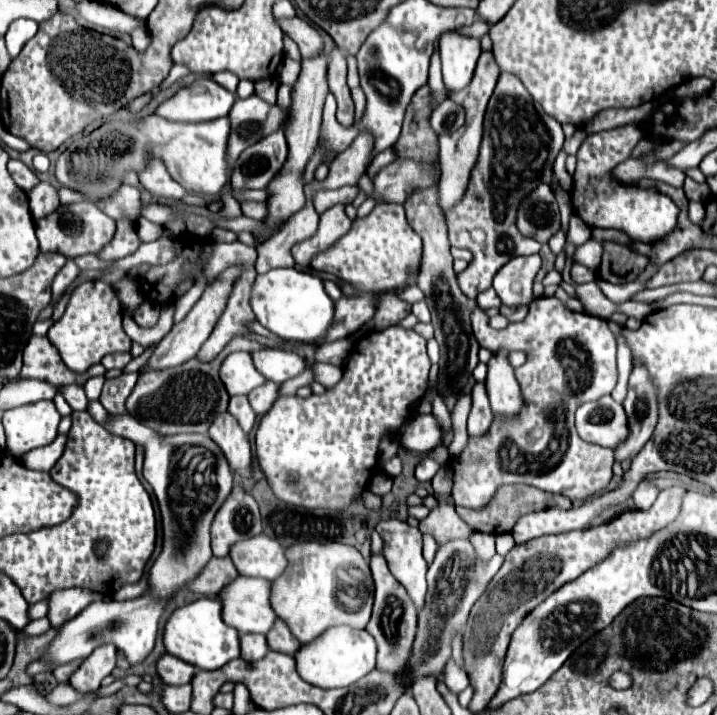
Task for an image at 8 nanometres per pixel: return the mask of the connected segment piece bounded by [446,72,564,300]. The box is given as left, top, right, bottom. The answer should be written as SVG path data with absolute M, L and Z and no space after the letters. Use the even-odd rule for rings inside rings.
M500 74L500 80L496 84L496 92L492 94L486 116L484 116L484 134L482 134L482 144L480 144L480 154L478 160L470 172L468 188L458 204L454 204L446 212L446 224L448 224L448 238L450 244L456 248L468 248L472 252L472 262L468 264L466 270L458 272L458 286L462 292L476 300L476 296L492 286L494 274L514 256L524 256L524 254L536 254L540 252L540 244L534 242L532 238L526 238L518 232L516 228L516 212L520 202L538 186L538 184L550 184L552 180L552 166L562 150L564 144L564 132L560 122L556 122L552 116L548 116L542 106L530 96L530 92L524 88L518 76L514 74Z

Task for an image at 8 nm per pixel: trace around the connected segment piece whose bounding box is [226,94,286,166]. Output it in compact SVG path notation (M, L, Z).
M252 94L246 100L238 98L234 102L228 120L230 136L226 148L226 162L232 166L248 146L278 130L278 126L286 120L286 114L278 106L270 106L262 98Z

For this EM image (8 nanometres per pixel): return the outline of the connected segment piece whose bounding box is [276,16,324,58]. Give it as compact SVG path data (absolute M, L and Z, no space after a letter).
M294 16L294 18L276 18L276 24L282 28L284 34L288 34L298 44L302 58L320 54L324 50L322 36L310 22Z

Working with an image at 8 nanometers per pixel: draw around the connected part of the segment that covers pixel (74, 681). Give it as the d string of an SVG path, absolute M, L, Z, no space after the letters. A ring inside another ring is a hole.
M98 646L84 664L72 674L70 686L80 692L96 692L100 688L102 678L106 678L116 666L116 646Z

